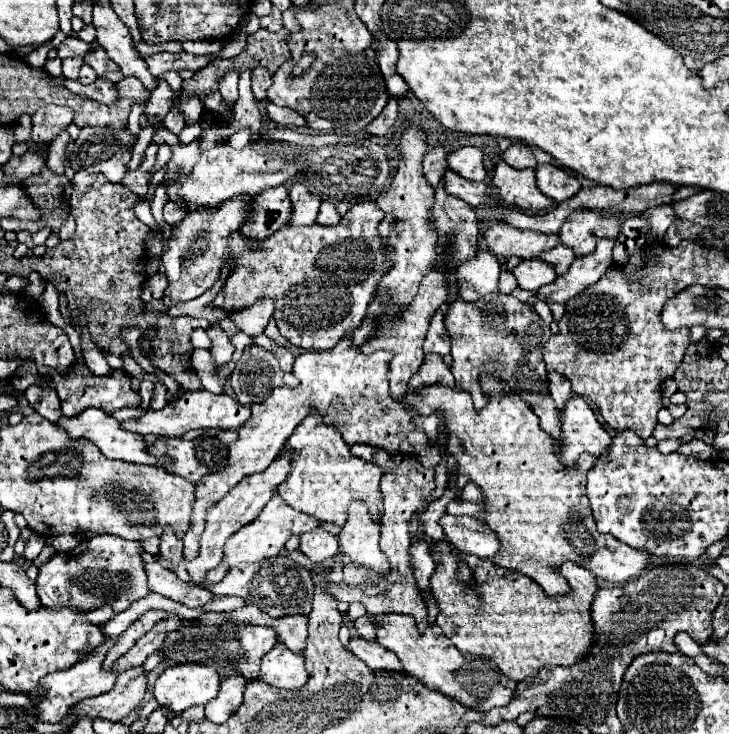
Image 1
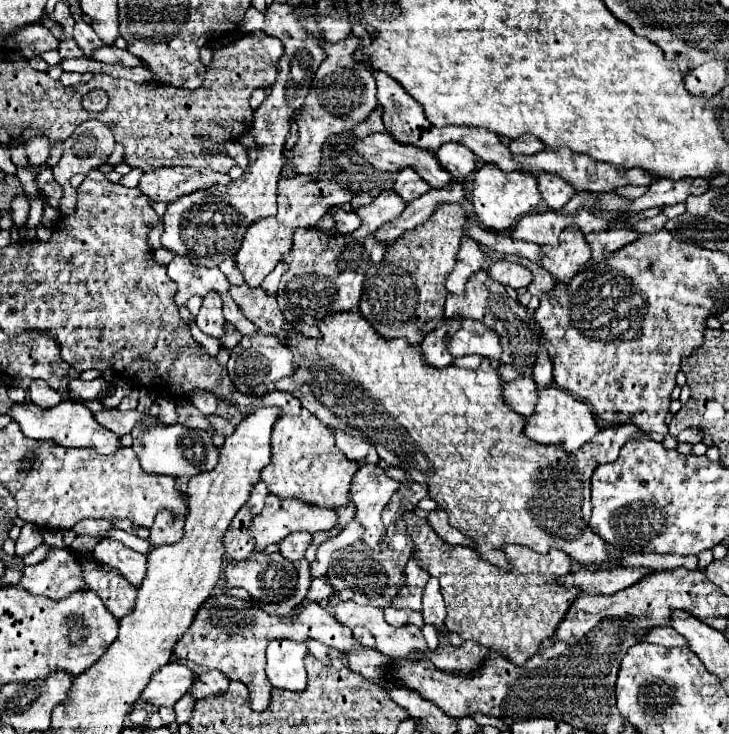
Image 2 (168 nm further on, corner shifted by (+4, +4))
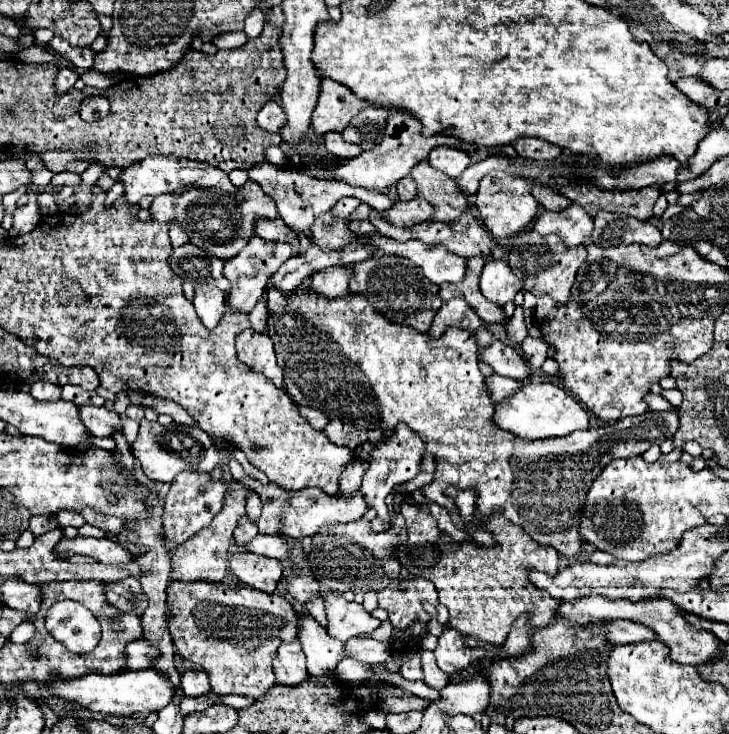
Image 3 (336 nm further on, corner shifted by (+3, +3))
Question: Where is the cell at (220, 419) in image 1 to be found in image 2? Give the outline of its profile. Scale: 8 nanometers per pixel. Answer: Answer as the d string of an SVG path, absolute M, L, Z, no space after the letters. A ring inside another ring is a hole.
M109 410L109 412L97 412L95 414L97 422L105 428L109 428L111 432L119 434L119 436L125 436L129 434L137 422L143 422L143 424L153 424L153 426L159 426L159 418L157 416L151 416L151 414L143 414L139 410L129 410L129 412L121 412L121 410Z

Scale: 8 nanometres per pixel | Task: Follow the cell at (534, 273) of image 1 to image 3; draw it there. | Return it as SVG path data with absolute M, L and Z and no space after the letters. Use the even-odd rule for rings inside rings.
M490 259L480 275L480 291L488 301L504 307L506 303L514 301L518 291L522 291L522 281L514 277L506 261Z

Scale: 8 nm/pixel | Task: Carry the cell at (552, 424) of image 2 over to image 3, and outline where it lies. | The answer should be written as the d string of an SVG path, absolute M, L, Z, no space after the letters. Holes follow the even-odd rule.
M526 383L522 385L522 389L518 389L518 393L514 393L514 397L502 401L502 405L496 403L494 409L494 423L500 429L506 429L514 435L520 435L524 439L546 439L546 437L566 437L576 429L588 429L590 421L588 421L588 413L580 407L580 403L570 397L562 387L554 385L554 383Z

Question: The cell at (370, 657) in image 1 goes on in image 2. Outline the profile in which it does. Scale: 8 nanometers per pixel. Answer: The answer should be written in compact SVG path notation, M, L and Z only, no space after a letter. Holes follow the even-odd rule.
M215 594L207 598L207 602L199 608L197 616L193 618L193 624L185 632L181 640L175 644L175 656L183 660L191 660L199 666L219 670L229 680L241 680L251 690L251 706L253 710L261 712L269 704L269 692L271 684L267 676L263 674L263 660L265 660L265 648L275 638L287 638L295 642L303 642L305 638L315 638L323 642L325 646L349 652L357 646L361 646L353 634L351 628L345 628L345 624L337 622L329 612L319 608L319 604L307 604L299 614L295 616L267 616L265 612L251 608L249 602L243 602L239 598L231 598L227 594Z

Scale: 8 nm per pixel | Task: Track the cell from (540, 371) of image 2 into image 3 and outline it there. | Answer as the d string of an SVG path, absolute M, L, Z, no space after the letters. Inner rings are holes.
M526 337L522 343L520 343L520 349L526 353L526 359L530 363L532 369L540 369L542 363L546 361L546 341L544 339L532 339L532 337Z

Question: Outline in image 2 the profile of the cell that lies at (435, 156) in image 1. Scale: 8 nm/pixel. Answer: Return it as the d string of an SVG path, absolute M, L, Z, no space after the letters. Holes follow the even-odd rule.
M403 168L395 180L395 192L405 202L409 202L429 190L431 190L429 184L425 184L425 180L421 180L421 176L417 176L417 172L413 172L413 168Z

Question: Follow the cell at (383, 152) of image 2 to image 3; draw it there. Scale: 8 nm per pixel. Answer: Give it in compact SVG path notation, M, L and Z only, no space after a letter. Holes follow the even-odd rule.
M324 133L320 139L314 139L318 145L322 145L328 153L332 153L334 157L338 159L352 159L352 157L358 157L360 153L360 145L354 145L354 143L344 143L340 133Z

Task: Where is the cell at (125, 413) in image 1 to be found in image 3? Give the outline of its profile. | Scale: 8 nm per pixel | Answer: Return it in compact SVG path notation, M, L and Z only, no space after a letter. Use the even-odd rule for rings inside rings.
M66 385L62 389L62 399L64 401L74 401L78 407L82 405L94 405L94 407L102 407L104 399L96 393L96 391L86 391L78 385Z

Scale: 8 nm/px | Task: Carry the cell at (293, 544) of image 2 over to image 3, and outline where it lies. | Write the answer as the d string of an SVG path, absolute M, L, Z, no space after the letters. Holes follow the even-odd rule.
M256 535L248 547L246 547L250 553L256 553L256 555L264 555L264 557L272 557L272 559L278 559L278 561L286 561L288 559L288 545L282 537L278 535Z

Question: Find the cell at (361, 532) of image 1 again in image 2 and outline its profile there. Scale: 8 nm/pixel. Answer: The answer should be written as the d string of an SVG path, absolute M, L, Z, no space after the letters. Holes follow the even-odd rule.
M363 464L355 474L349 490L349 498L355 502L355 520L365 528L361 542L371 550L381 550L385 526L381 522L381 510L387 506L395 490L397 480L385 476L381 466Z

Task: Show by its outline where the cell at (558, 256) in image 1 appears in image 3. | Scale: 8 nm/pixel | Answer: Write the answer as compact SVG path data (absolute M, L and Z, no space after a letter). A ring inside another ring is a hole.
M370 211L368 215L368 221L378 229L380 235L384 237L390 237L390 239L398 239L398 241L408 241L408 239L418 239L418 241L424 241L428 245L446 245L446 249L450 249L450 253L458 253L460 257L488 257L490 249L494 247L494 239L486 233L486 229L480 225L480 221L476 217L472 217L472 213L462 213L462 217L458 217L458 221L450 221L450 223L444 223L444 221L426 221L426 223L420 223L420 225L414 225L414 227L406 227L406 229L400 229L400 227L394 227L386 217L382 217L378 211Z

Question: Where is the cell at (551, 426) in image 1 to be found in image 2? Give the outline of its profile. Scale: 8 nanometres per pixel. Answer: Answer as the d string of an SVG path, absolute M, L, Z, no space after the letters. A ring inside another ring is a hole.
M521 376L513 382L503 382L505 402L517 412L529 418L537 404L537 384L531 376Z

